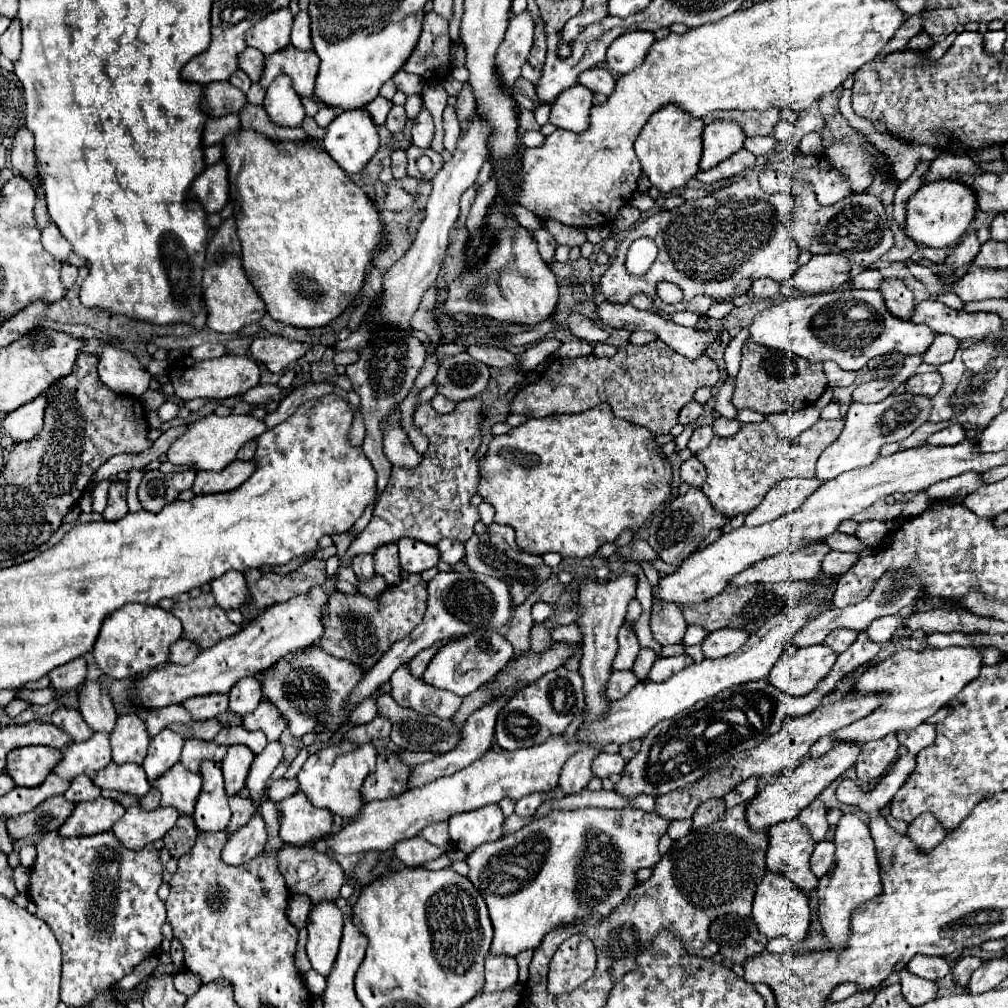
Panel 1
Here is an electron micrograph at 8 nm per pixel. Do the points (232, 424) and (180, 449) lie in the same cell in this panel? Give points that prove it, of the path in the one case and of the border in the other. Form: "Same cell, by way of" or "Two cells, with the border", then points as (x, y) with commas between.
Same cell, by way of (208, 441)

